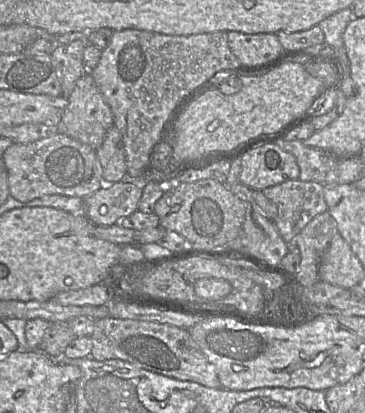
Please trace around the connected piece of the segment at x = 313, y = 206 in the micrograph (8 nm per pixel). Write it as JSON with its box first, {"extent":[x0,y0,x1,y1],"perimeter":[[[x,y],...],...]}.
{"extent":[262,179,327,244],"perimeter":[[[297,179],[262,191],[278,208],[278,215],[273,222],[288,244],[293,243],[313,218],[327,211],[324,188],[320,183]]]}

